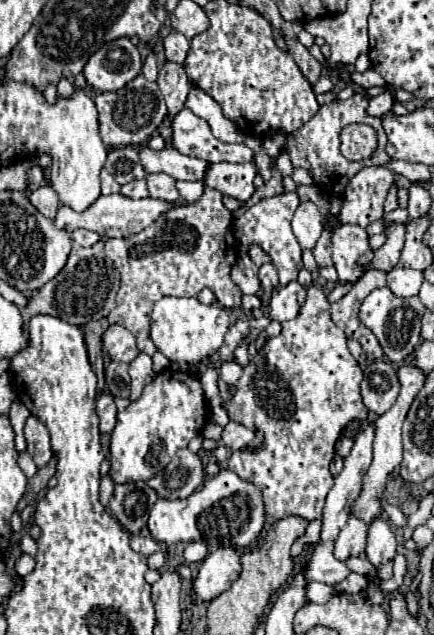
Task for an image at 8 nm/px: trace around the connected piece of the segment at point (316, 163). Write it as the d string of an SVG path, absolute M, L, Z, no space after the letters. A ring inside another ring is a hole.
M355 94L349 100L333 100L333 104L321 106L319 114L315 114L315 118L311 118L311 122L307 122L307 126L303 126L303 130L297 130L295 134L287 134L285 152L289 154L293 166L309 170L313 182L319 188L323 188L325 192L331 192L331 194L339 194L339 190L345 192L347 182L361 168L365 168L365 166L381 166L381 164L387 164L387 162L393 160L385 150L387 148L387 134L385 134L385 130L381 126L381 118L367 114L367 102L369 100L363 94ZM355 122L367 122L379 134L379 150L375 152L375 158L367 158L367 162L347 162L339 152L339 130L345 124L355 124Z

